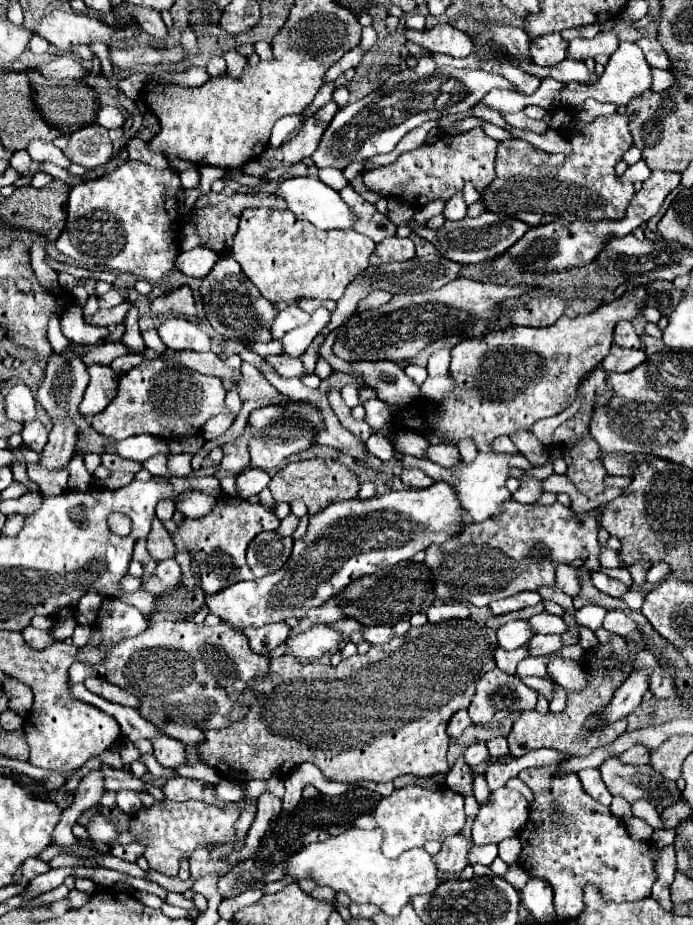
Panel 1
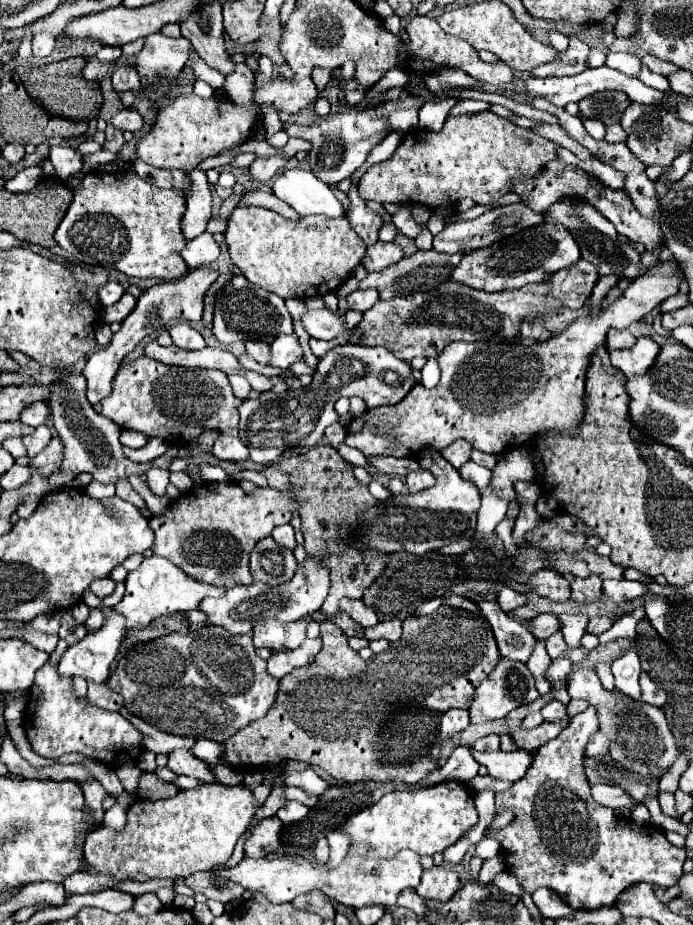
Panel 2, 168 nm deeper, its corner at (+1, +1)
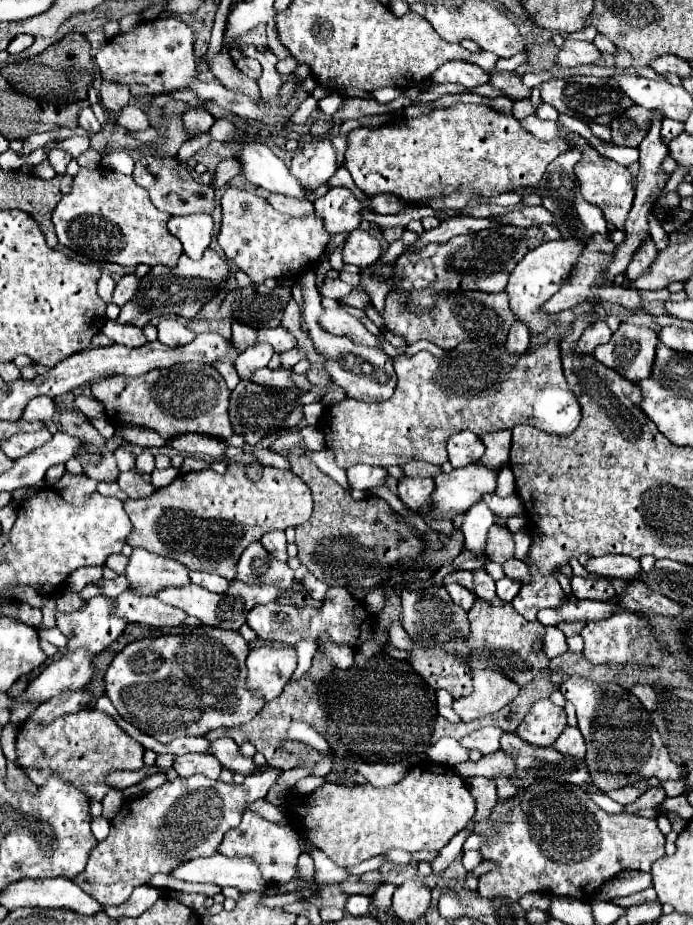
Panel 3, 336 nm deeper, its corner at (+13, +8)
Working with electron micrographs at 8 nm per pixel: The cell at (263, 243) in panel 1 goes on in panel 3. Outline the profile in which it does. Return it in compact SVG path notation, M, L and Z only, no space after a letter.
M229 187L221 197L221 231L217 243L225 257L245 271L251 283L259 285L265 279L299 279L301 273L313 271L319 259L325 255L331 235L317 213L309 217L289 217L275 211L265 199L253 191Z

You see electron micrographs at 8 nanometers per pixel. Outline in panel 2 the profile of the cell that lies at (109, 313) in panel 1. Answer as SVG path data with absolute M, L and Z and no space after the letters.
M125 292L117 304L113 304L109 308L103 308L103 316L101 318L107 324L111 324L111 322L123 322L125 316L131 314L131 310L135 308L135 304L137 304L137 298L131 296L129 292Z

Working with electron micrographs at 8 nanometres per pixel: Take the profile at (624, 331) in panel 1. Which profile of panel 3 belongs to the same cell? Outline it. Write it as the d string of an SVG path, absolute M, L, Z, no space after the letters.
M597 321L583 333L583 337L577 343L577 351L579 353L591 353L597 345L607 343L611 339L611 335L613 335L613 331L609 329L609 325L605 321Z

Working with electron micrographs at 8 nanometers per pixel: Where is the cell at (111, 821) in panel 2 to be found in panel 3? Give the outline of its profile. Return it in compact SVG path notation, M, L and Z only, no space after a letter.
M95 817L93 821L91 821L91 831L93 831L93 837L97 839L97 841L103 841L105 837L107 837L107 833L109 833L109 821L105 819L105 817Z

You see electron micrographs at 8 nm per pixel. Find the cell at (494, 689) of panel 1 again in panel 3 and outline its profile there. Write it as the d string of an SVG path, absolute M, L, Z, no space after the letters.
M473 671L473 693L453 703L455 713L463 721L473 721L483 715L495 713L513 701L519 693L519 685L497 671Z

